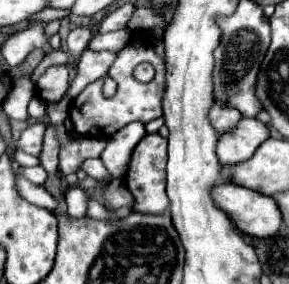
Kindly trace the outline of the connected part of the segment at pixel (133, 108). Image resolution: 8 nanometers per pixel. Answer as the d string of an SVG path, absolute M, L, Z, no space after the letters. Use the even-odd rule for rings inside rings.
M141 44L137 48L123 48L109 70L109 76L117 82L117 90L111 98L107 98L103 94L103 80L95 80L71 102L69 118L78 135L86 137L89 135L91 137L111 136L129 122L137 120L137 122L147 124L163 114L161 100L165 94L165 66L163 66L163 60L155 54L153 46ZM141 62L149 62L155 68L155 78L147 84L135 80L135 76L133 76L135 66Z

